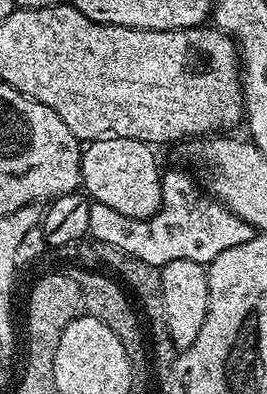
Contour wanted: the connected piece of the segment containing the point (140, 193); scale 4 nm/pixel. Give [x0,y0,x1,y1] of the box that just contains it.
[81,139,162,217]

